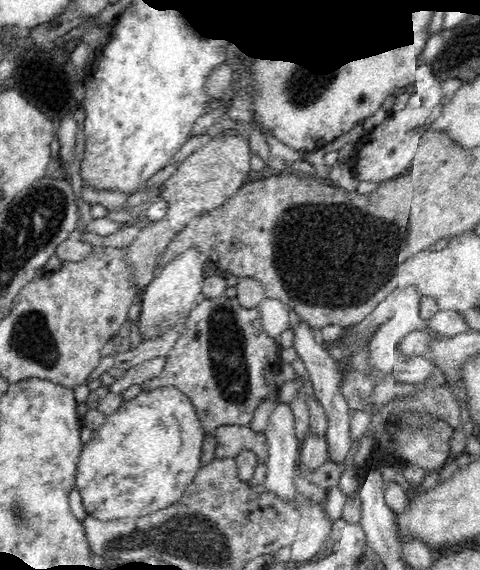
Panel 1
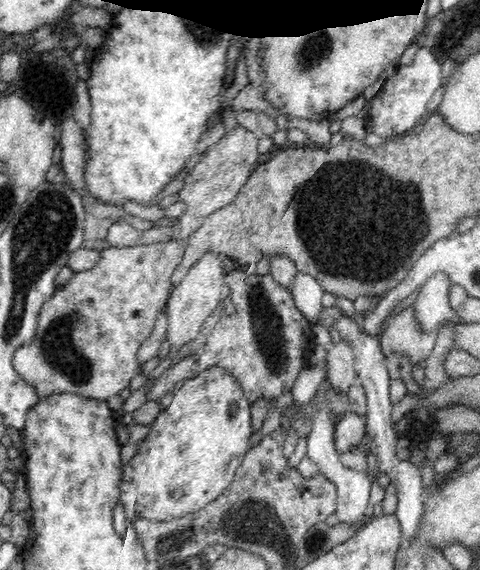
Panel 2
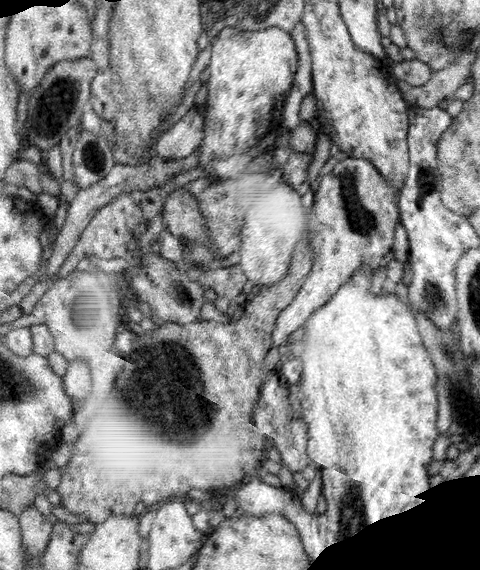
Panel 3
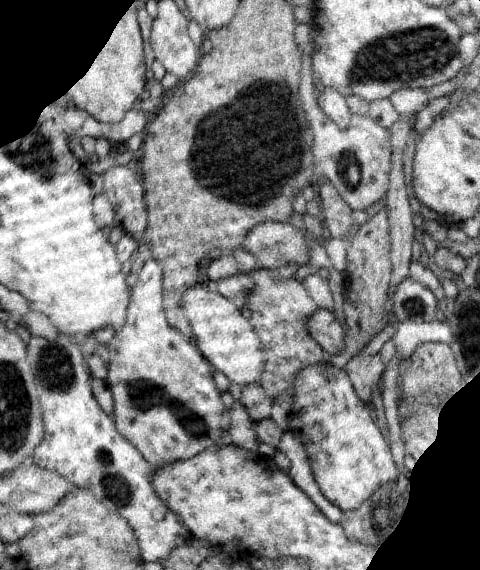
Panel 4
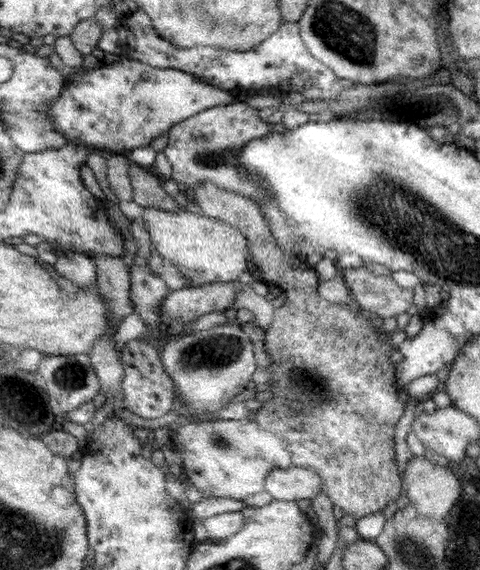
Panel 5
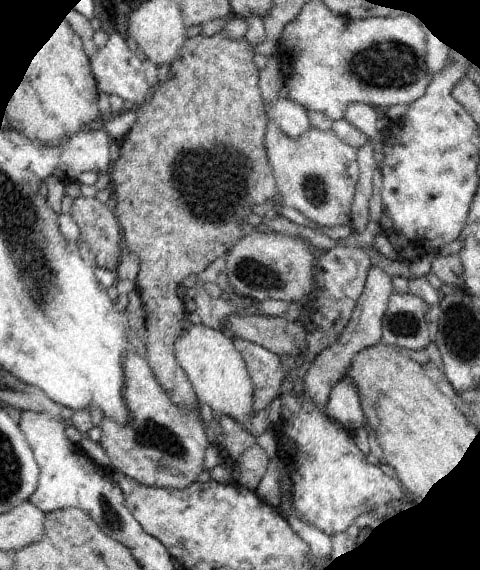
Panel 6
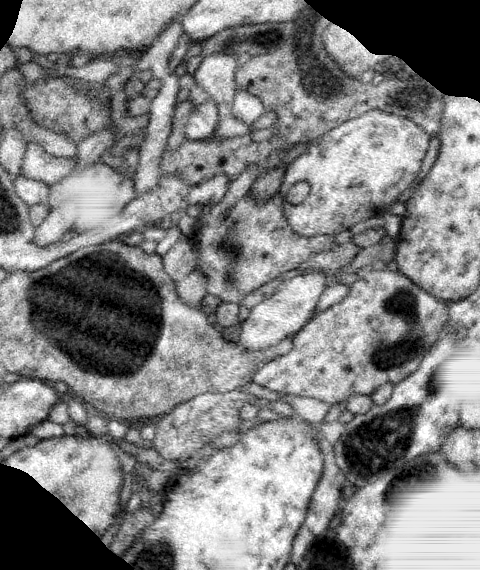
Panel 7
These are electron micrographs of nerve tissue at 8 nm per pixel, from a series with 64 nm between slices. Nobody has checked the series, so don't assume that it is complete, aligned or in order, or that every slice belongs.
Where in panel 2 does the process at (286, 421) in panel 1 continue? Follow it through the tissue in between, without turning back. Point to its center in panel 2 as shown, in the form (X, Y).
(354, 489)

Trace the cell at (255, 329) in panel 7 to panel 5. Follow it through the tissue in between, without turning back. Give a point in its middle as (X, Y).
(205, 250)

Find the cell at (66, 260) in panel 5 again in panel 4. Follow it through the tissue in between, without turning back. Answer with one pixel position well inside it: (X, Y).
(365, 372)

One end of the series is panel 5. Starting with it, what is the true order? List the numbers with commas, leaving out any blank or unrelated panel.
5, 6, 3, 4, 7, 2, 1

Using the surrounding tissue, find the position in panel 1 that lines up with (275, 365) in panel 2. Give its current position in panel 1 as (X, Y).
(234, 390)

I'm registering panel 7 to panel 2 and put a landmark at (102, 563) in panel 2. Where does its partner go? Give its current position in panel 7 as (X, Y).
(462, 119)

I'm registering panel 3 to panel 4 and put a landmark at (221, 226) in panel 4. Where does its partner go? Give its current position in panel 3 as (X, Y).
(213, 338)

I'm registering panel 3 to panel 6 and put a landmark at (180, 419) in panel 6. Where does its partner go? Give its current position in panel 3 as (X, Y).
(327, 210)

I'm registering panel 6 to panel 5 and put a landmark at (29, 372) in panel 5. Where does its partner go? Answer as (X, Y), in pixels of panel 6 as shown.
(441, 347)

